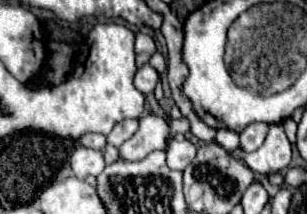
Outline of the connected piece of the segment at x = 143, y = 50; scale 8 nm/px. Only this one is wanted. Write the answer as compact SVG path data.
M139 33L135 37L135 55L137 55L137 67L143 67L151 55L157 53L157 47L155 47L155 41L149 37L149 35L143 35Z

